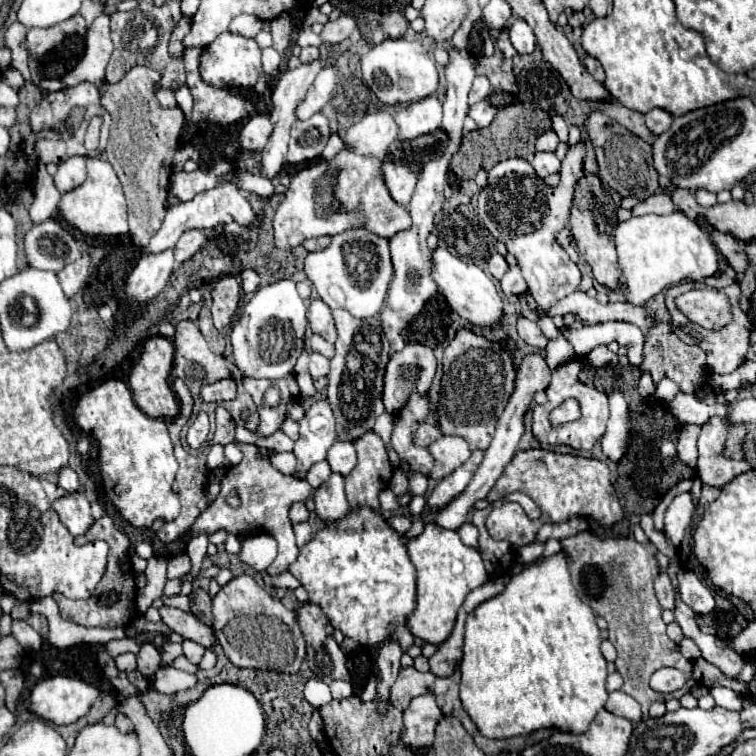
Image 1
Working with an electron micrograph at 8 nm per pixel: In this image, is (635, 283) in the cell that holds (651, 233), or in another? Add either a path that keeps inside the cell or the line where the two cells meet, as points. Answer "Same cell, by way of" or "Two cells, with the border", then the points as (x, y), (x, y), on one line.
Same cell, by way of (639, 265)

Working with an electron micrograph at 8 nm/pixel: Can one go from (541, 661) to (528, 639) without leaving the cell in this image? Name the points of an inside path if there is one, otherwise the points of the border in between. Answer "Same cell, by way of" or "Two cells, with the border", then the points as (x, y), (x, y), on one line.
Same cell, by way of (544, 648)

